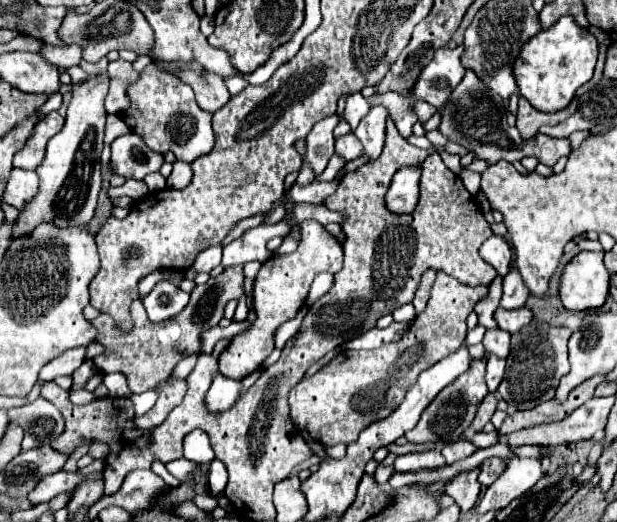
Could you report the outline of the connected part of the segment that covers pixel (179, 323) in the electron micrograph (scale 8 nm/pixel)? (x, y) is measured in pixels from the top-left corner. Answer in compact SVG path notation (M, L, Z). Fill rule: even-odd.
M233 266L223 270L219 276L209 278L207 284L197 284L195 290L191 292L189 306L177 318L169 318L169 322L151 322L145 314L145 308L141 300L135 300L131 304L131 318L133 318L133 328L129 332L123 332L117 322L109 314L99 314L91 324L99 330L97 342L101 342L107 352L95 358L95 366L101 374L109 372L121 372L127 378L129 390L133 394L141 394L149 388L155 388L163 380L167 380L177 366L179 360L187 356L199 356L201 354L201 332L207 328L213 328L219 324L223 318L225 304L231 298L243 296L243 270L241 266Z

